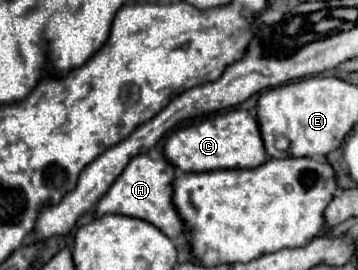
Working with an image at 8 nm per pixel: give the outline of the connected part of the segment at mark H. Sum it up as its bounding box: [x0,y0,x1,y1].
[95,155,183,237]

